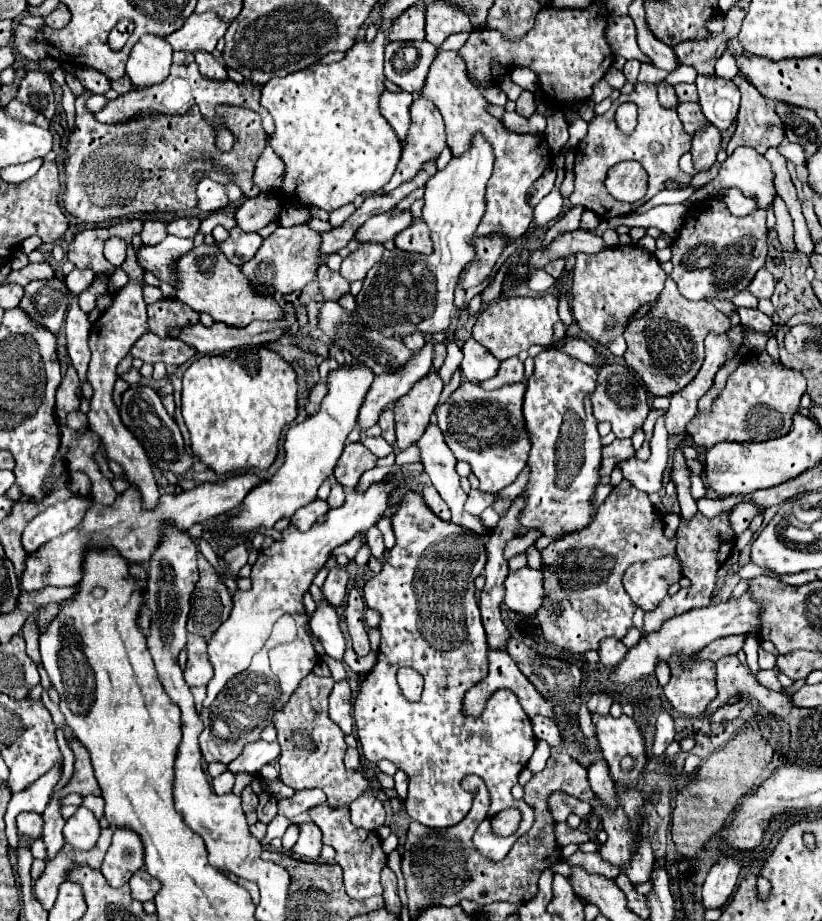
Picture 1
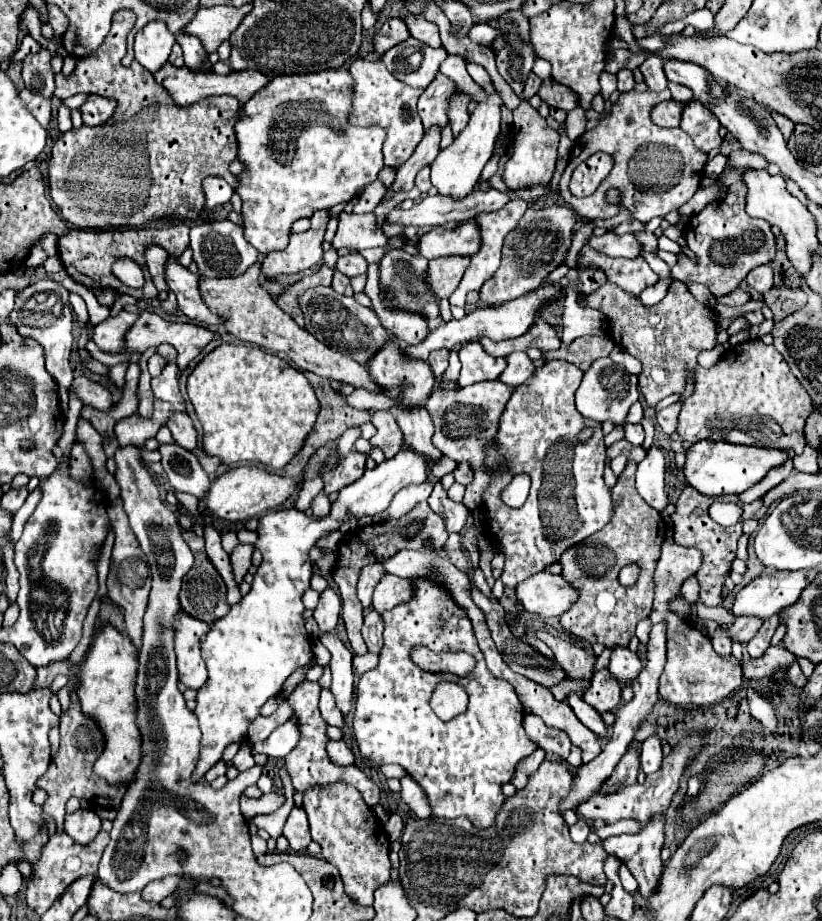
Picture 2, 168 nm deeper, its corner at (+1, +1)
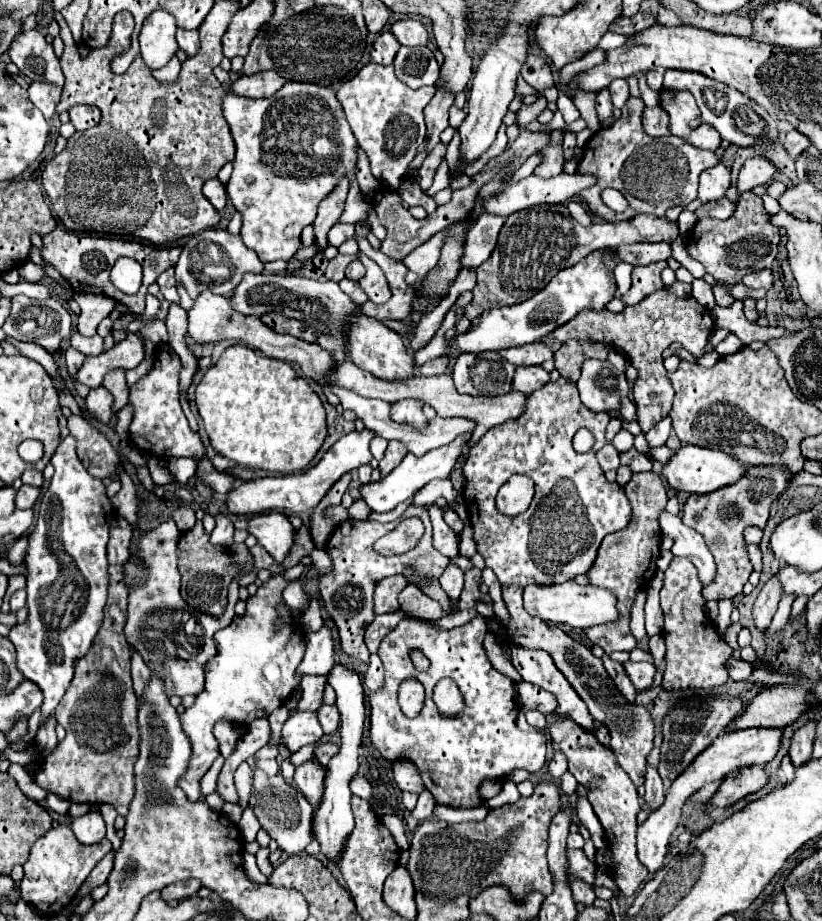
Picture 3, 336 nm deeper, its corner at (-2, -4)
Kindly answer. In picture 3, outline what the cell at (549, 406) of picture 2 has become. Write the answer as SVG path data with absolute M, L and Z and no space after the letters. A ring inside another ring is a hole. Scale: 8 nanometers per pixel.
M560 376L558 382L548 382L548 384L544 384L542 388L538 388L536 392L528 394L528 396L526 396L524 412L522 412L518 418L506 420L506 422L502 422L502 424L490 428L490 430L480 438L480 442L470 450L470 456L468 456L468 460L466 460L464 468L462 468L462 470L464 470L464 478L466 478L466 486L464 486L466 508L470 508L470 522L472 522L472 528L474 528L474 540L478 542L478 552L486 558L486 566L494 570L494 574L498 576L498 580L500 580L502 586L522 586L522 588L524 588L526 584L560 584L560 582L572 580L576 574L584 574L586 568L590 568L590 564L594 562L594 556L596 556L596 550L598 550L602 538L604 538L606 534L612 534L612 532L616 532L616 530L622 530L622 528L628 524L628 520L630 520L630 504L628 504L624 492L620 490L620 486L618 486L618 484L610 484L610 482L604 478L604 472L602 472L602 468L600 468L600 464L598 464L598 460L596 460L596 456L594 456L594 452L600 450L600 448L608 442L606 436L604 436L608 422L610 422L610 418L598 418L598 414L590 412L590 410L580 402L576 382L572 382L572 380L564 378L564 376ZM580 428L590 428L590 430L594 432L594 436L596 436L594 450L590 450L590 452L586 452L586 454L578 454L578 452L574 452L574 448L572 448L572 436L574 436L576 430L580 430ZM514 474L530 476L530 478L534 480L534 484L536 484L536 494L534 494L534 500L532 500L530 508L528 508L524 514L520 514L520 516L504 516L504 514L500 514L500 512L496 510L494 498L496 498L500 486L502 486L504 482L508 482L508 478L514 476Z

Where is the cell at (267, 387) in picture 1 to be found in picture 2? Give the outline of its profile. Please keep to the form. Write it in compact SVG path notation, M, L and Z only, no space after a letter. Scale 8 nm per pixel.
M223 343L215 347L189 375L187 393L203 425L203 451L219 457L227 465L261 463L273 469L283 469L301 451L307 437L313 433L319 415L319 401L307 377L285 359L253 345Z

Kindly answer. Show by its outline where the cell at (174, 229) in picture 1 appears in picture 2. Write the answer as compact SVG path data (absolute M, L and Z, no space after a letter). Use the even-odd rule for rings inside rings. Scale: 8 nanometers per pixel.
M181 223L181 225L167 227L167 229L139 229L139 231L137 229L125 229L125 231L117 231L117 229L111 229L111 231L69 229L69 233L59 237L59 241L57 241L57 249L59 249L57 255L59 255L67 275L73 281L77 281L89 289L115 289L121 295L131 295L135 299L155 299L157 289L155 289L151 275L147 271L147 265L145 265L145 249L149 245L159 245L169 255L181 257L181 253L189 247L189 225ZM117 255L127 255L141 265L141 269L145 273L145 285L141 289L131 289L123 283L115 283L115 277L111 273L111 265L115 263Z

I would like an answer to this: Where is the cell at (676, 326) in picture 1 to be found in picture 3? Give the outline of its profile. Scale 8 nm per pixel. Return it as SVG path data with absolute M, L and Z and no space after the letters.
M666 290L654 292L640 300L634 306L626 306L622 312L610 312L610 310L592 310L584 308L578 312L568 324L562 324L552 332L552 336L560 342L566 342L570 338L578 340L592 340L592 342L604 342L618 350L622 350L630 364L638 370L638 380L634 382L634 404L638 410L638 424L642 432L648 432L654 424L658 424L662 418L668 416L674 400L674 388L672 382L666 378L664 358L662 352L672 344L680 342L694 358L704 356L704 348L708 344L708 338L714 330L714 320L710 316L710 310L700 306L694 298L676 298L672 294L666 294Z

